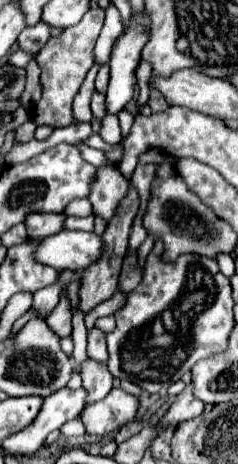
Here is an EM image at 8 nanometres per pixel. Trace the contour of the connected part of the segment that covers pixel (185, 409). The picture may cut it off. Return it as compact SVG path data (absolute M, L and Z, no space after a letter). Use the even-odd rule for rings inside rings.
M187 384L185 390L177 396L177 400L173 402L173 406L169 408L169 412L165 416L165 422L179 424L183 420L199 416L203 410L205 410L205 404L201 404L201 400L197 400L193 396L193 384Z

